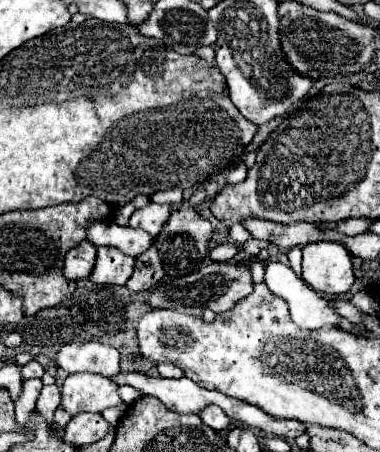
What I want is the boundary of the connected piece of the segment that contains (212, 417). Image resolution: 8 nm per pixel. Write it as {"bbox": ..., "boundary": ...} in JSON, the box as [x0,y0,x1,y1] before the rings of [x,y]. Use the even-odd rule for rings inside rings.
{"bbox":[199,406,229,430],"boundary":[[[207,406],[207,410],[199,412],[201,420],[207,422],[207,426],[211,426],[213,430],[223,430],[229,426],[229,418],[225,416],[225,412],[219,406]]]}

